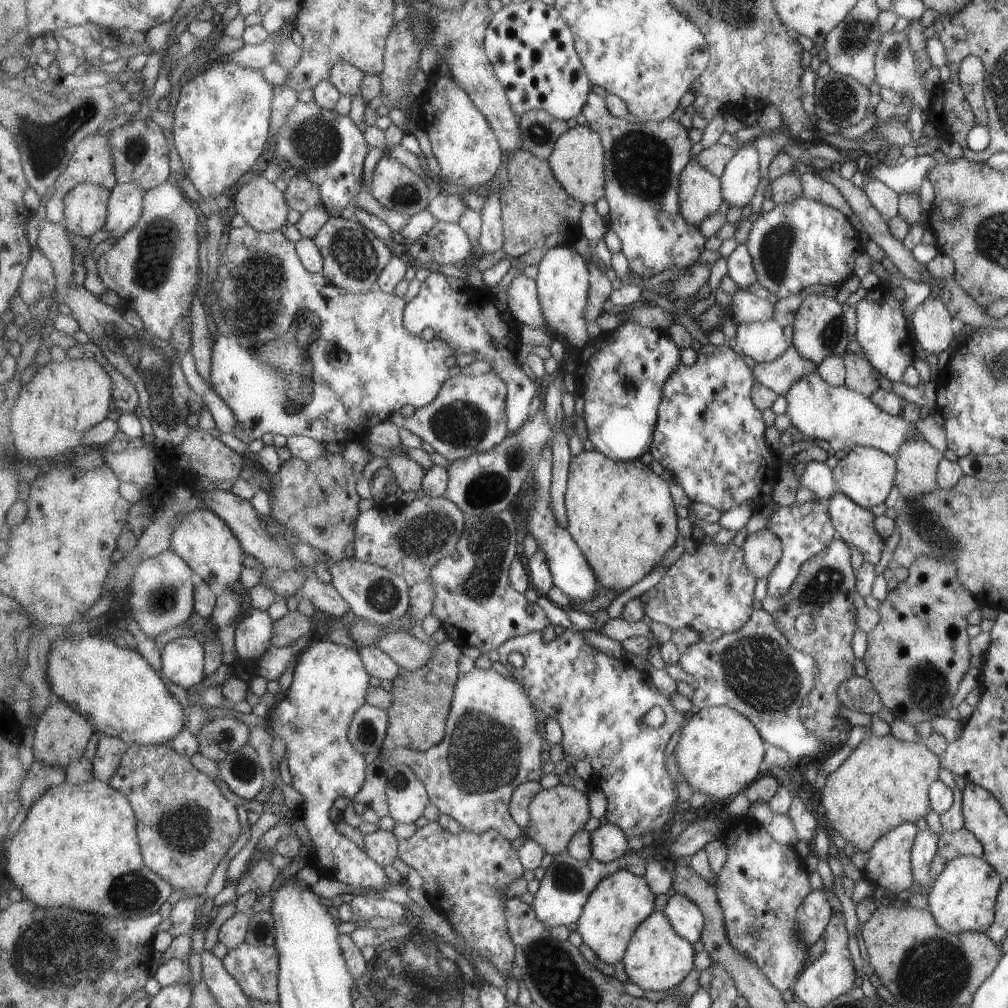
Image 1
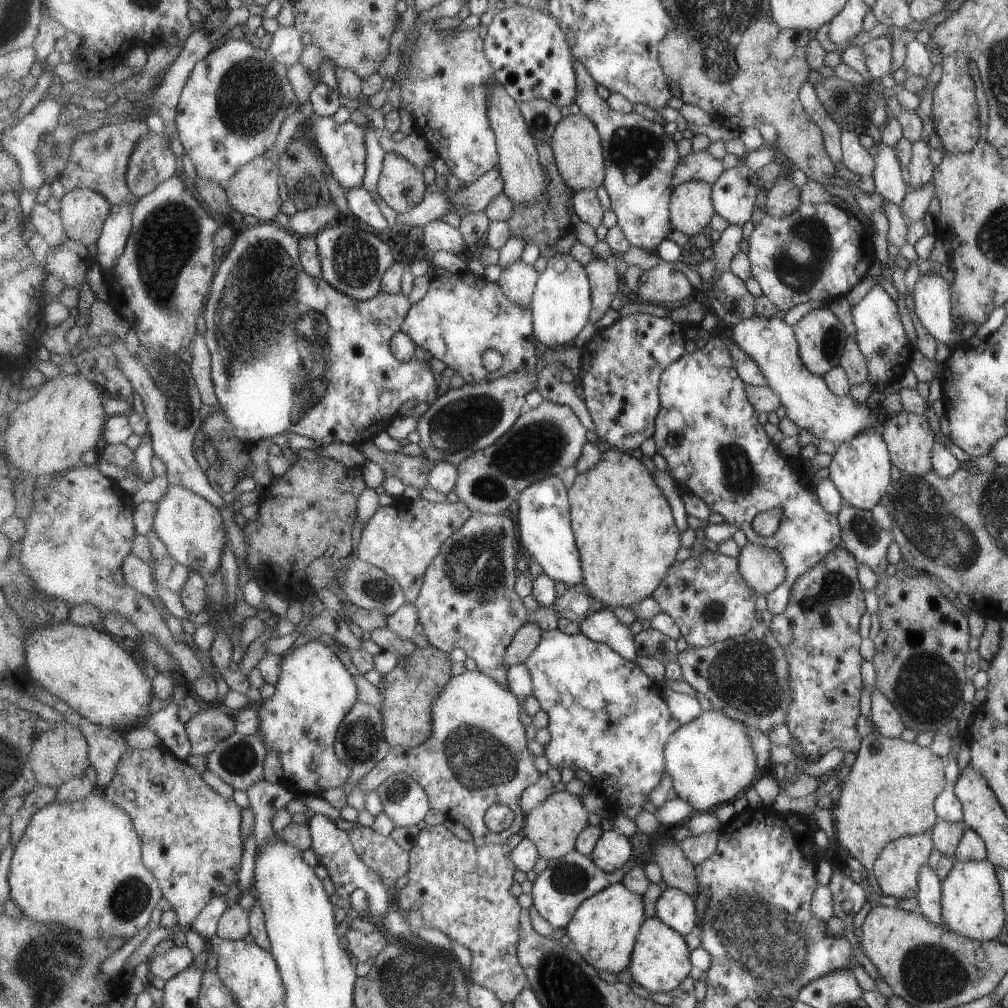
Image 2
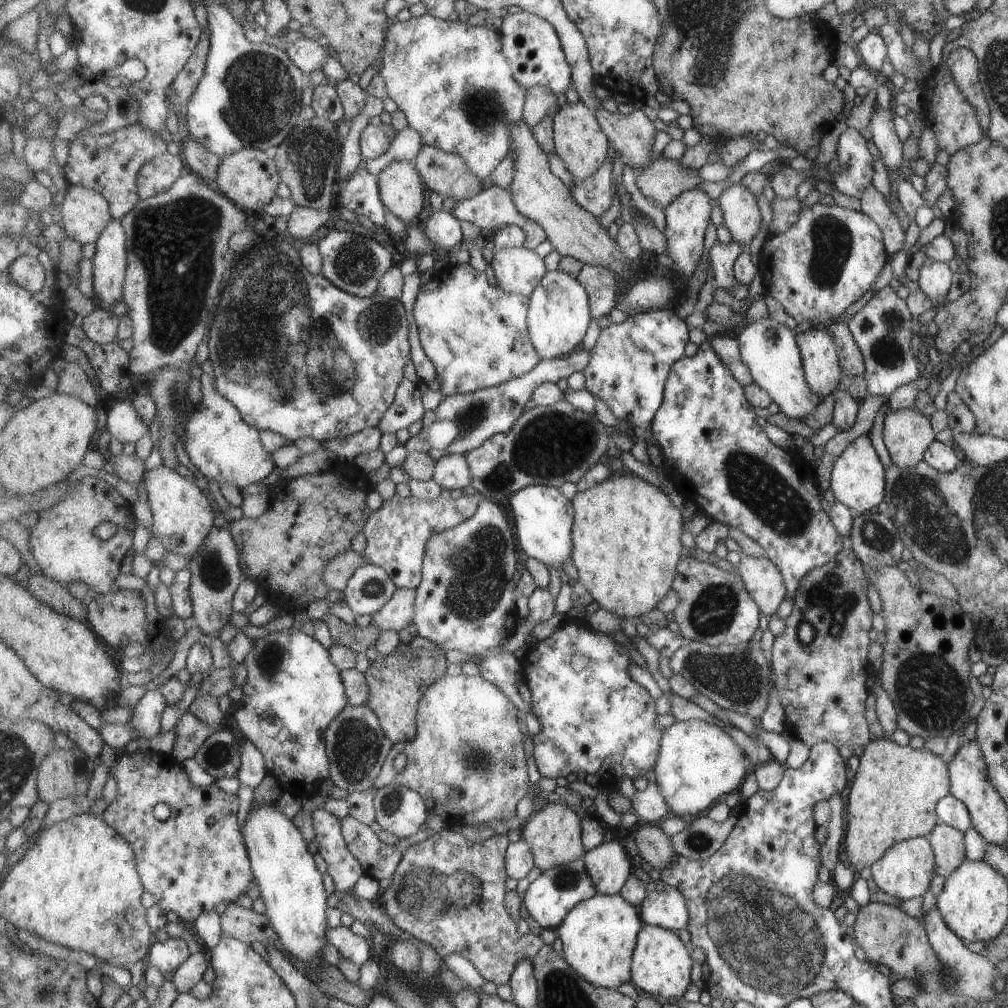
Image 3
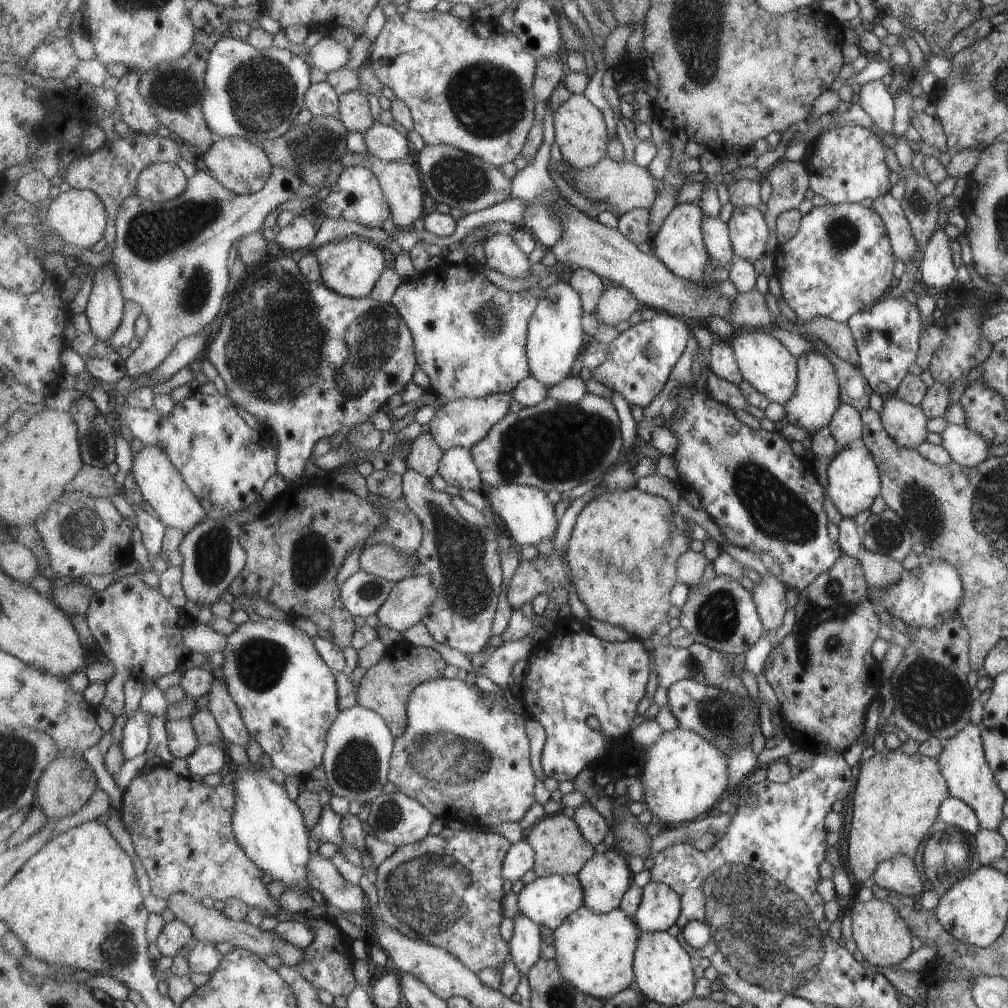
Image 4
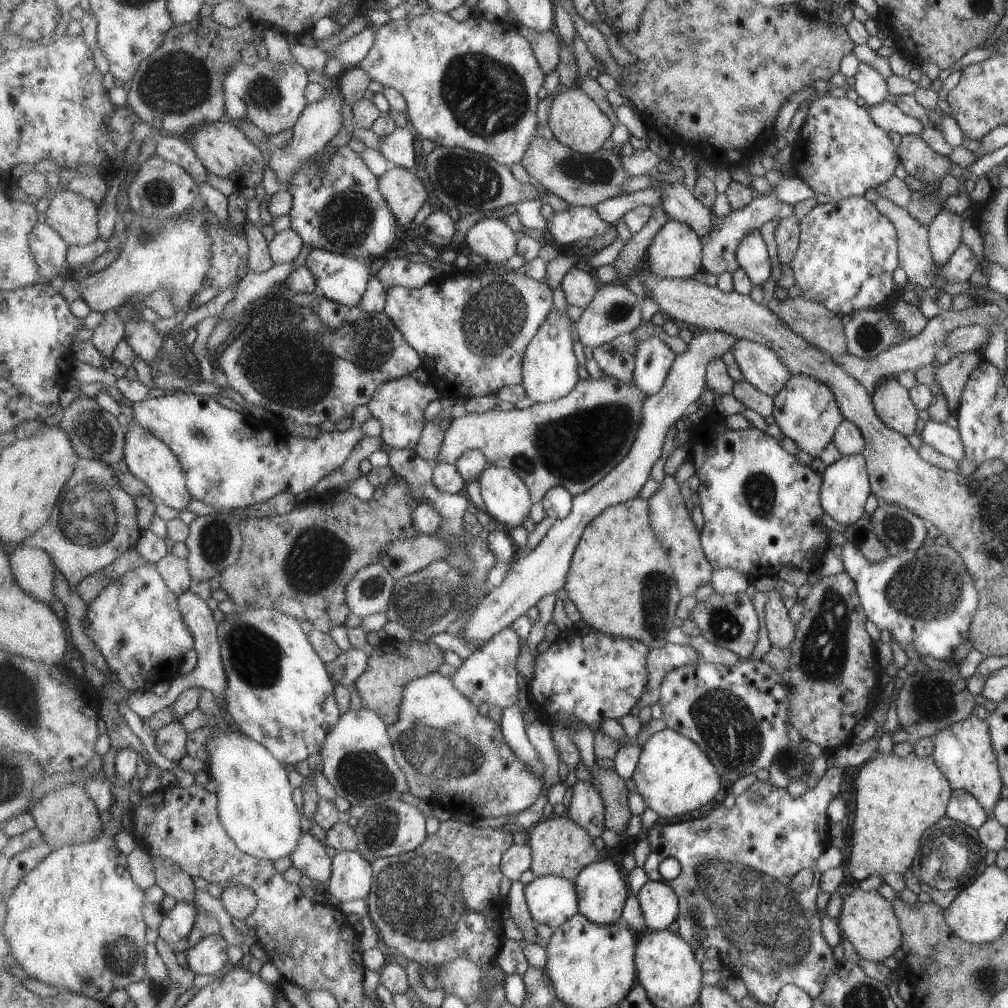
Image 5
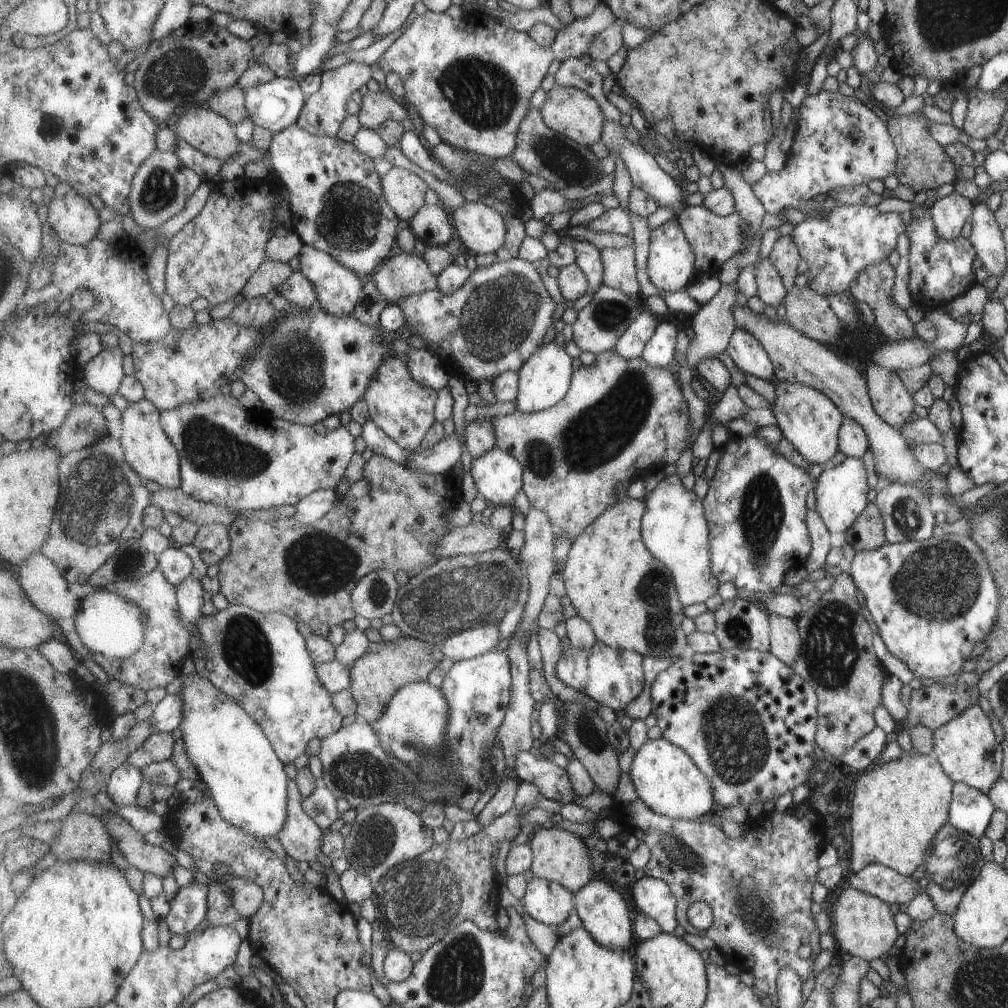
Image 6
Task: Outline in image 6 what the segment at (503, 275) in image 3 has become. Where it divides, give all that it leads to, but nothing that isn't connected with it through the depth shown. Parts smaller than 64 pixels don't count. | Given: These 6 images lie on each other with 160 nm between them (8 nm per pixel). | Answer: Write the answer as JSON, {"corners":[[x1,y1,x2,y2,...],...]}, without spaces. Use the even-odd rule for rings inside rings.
{"corners":[[467,201,451,212,462,242,475,254,495,254,503,248,507,226,500,212,483,201]]}

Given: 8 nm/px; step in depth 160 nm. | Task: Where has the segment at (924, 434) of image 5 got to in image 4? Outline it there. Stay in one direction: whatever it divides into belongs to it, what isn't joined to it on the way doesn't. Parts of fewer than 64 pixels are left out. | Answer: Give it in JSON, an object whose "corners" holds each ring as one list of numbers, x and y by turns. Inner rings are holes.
{"corners":[[947,423,939,433,940,445,950,454,953,463,972,467,986,458,986,442,967,427]]}

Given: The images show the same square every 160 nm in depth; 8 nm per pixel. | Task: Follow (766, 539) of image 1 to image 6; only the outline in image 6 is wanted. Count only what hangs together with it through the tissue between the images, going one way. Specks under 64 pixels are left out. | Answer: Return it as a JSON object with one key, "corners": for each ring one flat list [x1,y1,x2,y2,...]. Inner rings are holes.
{"corners":[[770,615,772,628,771,652,778,656,785,664,790,665,800,654,803,646,803,638,796,627,794,619,782,617,780,615]]}

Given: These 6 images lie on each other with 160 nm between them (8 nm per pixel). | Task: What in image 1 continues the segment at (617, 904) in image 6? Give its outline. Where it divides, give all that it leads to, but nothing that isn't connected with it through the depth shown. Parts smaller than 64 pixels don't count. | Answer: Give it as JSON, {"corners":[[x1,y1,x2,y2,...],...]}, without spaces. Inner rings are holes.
{"corners":[[616,824,600,825,592,834,592,858,602,863,620,859,631,851,629,837]]}

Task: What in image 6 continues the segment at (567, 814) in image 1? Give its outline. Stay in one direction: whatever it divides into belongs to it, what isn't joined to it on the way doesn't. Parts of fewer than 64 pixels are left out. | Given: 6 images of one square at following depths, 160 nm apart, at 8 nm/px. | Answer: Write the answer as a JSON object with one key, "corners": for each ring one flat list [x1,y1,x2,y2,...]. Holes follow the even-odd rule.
{"corners":[[551,826,540,828,529,843,534,850,534,863,531,868,534,876,561,883,574,894,579,893,593,880,592,857,583,838]]}

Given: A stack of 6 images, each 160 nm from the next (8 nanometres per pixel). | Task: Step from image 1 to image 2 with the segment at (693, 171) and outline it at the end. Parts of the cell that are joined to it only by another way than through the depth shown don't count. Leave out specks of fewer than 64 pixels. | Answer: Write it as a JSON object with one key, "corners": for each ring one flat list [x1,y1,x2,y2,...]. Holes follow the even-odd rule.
{"corners":[[691,180,674,188,671,217,673,229,689,237,703,233,717,210,713,203,713,185]]}

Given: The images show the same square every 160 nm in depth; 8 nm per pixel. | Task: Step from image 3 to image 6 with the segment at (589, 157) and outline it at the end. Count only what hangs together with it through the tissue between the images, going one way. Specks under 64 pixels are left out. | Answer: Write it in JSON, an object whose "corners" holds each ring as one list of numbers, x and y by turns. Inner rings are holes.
{"corners":[[555,84,552,89,546,93,545,102,542,104,542,113,545,122,557,132,565,134,579,144,591,147,597,141,602,139,604,134,604,124,606,123,601,106,597,100,588,92,573,87,562,87]]}

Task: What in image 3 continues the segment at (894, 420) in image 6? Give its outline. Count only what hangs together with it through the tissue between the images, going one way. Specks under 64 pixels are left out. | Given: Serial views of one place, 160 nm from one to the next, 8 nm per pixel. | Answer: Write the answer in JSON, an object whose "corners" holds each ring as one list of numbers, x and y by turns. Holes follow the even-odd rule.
{"corners":[[913,408,911,409,895,409,884,418,884,426,882,428,882,441,887,449,890,462,901,468,912,467,915,463,919,463,923,453,930,442,935,441,933,431,929,426,929,420,923,418]]}

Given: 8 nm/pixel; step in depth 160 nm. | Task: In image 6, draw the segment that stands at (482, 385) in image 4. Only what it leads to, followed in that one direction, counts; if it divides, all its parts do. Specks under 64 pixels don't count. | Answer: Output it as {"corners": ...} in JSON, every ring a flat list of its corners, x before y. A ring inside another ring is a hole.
{"corners":[[518,258,497,261,494,265,476,269,471,278,452,295,437,288,403,297,398,304,405,316,405,325,413,328,413,340,417,345,437,353,451,376,459,376,464,381,475,380,479,384,484,380,492,382,507,371,519,371,540,348,557,308,557,302,551,296,537,266,535,268,532,262]]}

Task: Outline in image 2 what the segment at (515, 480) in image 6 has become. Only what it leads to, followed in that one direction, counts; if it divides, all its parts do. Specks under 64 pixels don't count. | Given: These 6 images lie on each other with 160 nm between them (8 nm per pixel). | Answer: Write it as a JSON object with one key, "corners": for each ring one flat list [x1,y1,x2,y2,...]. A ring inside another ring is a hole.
{"corners":[[545,476,543,480,531,484,523,490,518,502,520,540,532,559,555,582,562,582,568,587,583,584,585,582,584,561,573,531,569,489,563,484,560,476]]}

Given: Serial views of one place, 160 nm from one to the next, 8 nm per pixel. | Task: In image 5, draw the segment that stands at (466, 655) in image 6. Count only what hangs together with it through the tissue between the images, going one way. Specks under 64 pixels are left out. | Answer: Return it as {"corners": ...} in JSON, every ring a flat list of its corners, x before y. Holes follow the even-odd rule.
{"corners":[[704,329,693,335,689,348,677,355,666,380,667,384,645,401,642,412,644,422,638,430,631,452,603,480,583,494,577,495,571,514,554,522,540,543,529,554,514,562,513,568,501,584,491,588,489,594,481,599,468,622,468,627,464,628,458,638,460,642,479,642,482,645,489,642,496,634,511,627,519,616,527,614,527,610,533,608,543,596,564,588,577,545,587,525,609,506,640,496,639,492,650,479,651,468,655,466,657,458,663,456,663,442,669,428,672,424,680,424,693,409,694,402,703,396,709,363,715,357,723,357,735,342,737,338,724,330]]}

